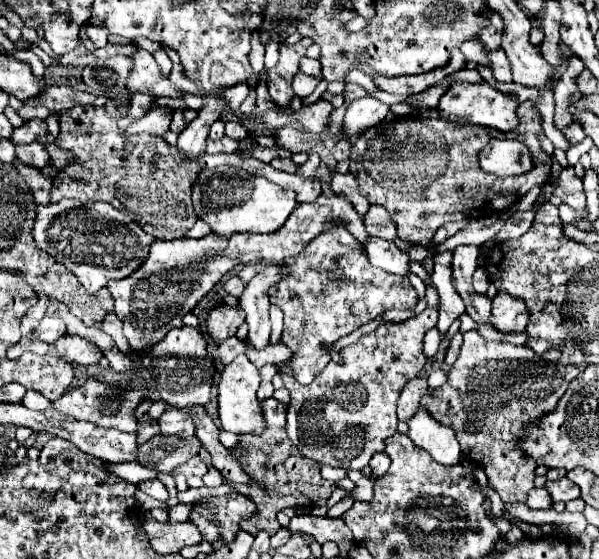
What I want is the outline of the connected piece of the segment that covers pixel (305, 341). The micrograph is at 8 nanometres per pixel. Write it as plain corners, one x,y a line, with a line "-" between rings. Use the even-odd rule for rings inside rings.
342,226
308,242
302,254
292,258
288,266
292,276
276,282
268,290
268,298
284,312
282,342
294,352
290,366
300,384
310,384
310,380
330,362
324,344
334,344
338,338
358,330
384,310
412,310
418,302
418,294
408,278
376,270
368,264
360,250
360,242

